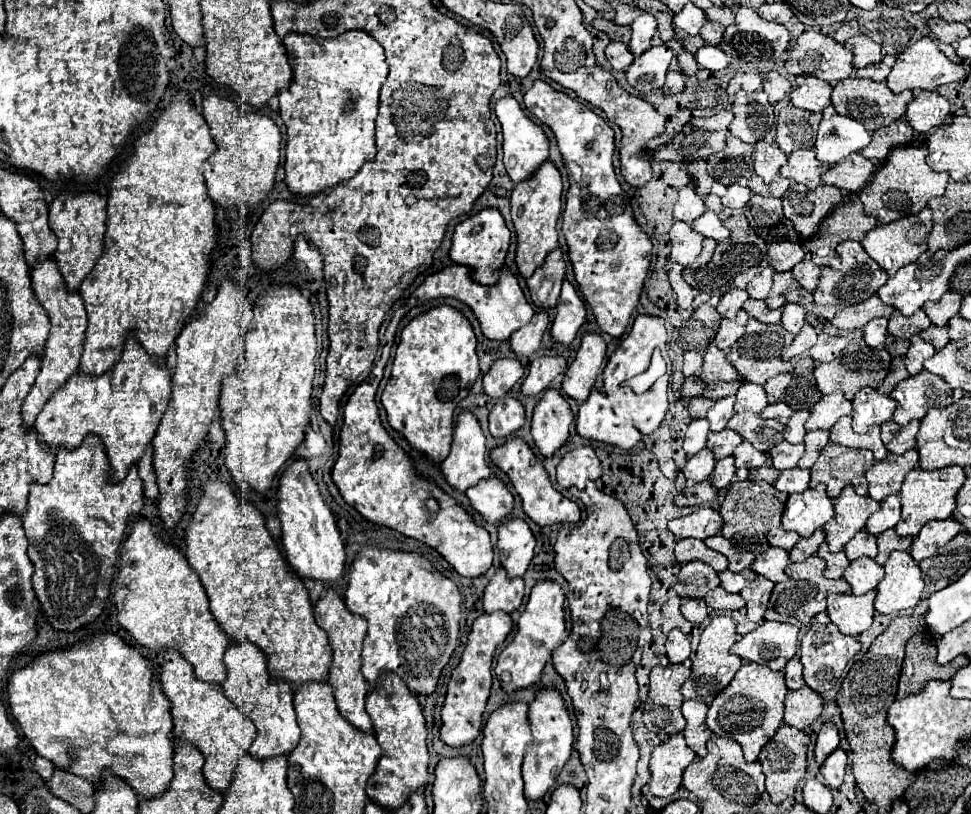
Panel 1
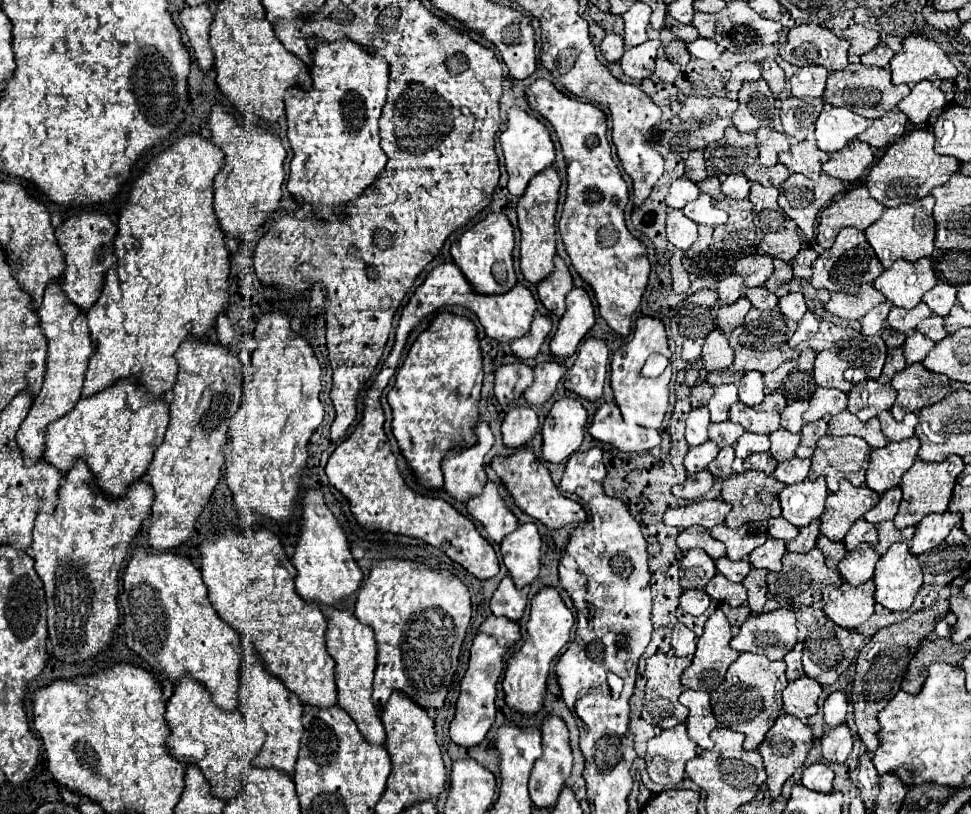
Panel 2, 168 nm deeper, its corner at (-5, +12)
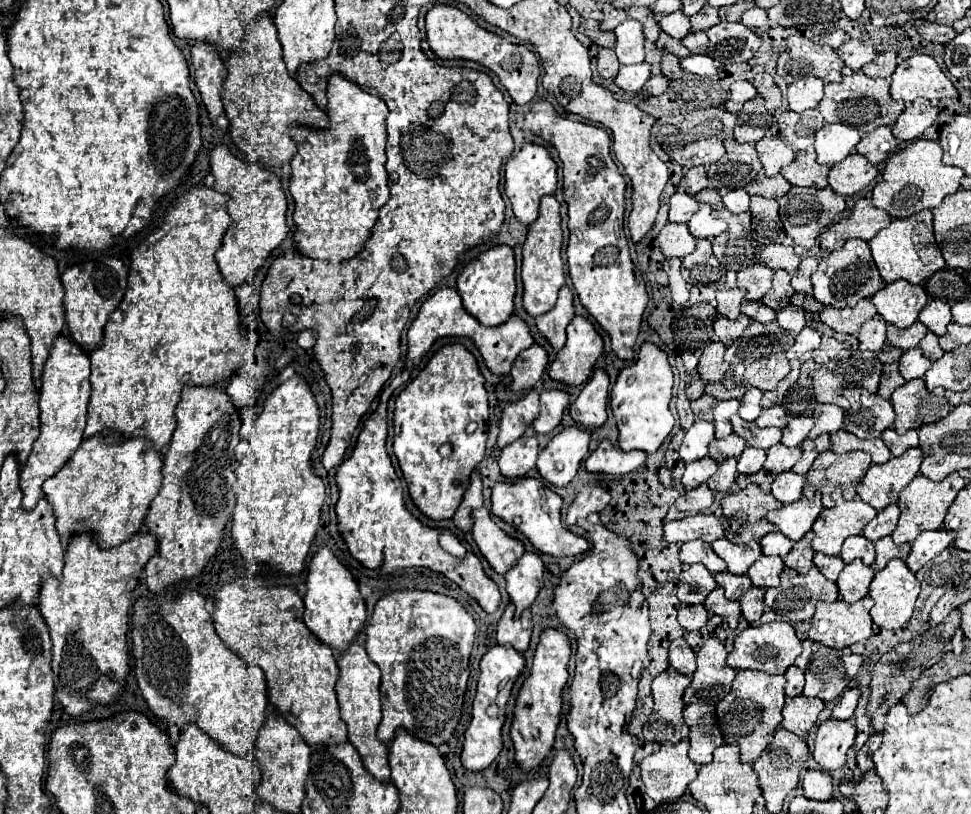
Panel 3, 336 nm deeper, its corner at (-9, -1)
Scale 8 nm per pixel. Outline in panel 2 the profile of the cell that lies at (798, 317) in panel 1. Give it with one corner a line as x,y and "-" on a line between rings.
790,292
788,296
780,298
778,308
780,308
780,312
784,316
788,316
794,322
798,322
804,316
804,312
806,312
806,302
804,302
804,296
800,292
796,292
796,294

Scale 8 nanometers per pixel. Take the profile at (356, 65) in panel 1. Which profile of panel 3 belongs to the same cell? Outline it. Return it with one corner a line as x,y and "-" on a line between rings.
344,75
328,79
328,109
330,127
292,127
296,155
292,157
290,193
294,197
294,241
306,257
325,261
325,273
335,270
344,259
354,257
372,225
378,219
378,209
388,201
386,163
386,127
388,107
382,97
362,91

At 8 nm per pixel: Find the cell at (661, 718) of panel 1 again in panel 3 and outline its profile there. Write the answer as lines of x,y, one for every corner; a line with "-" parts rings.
674,669
660,673
652,681
654,711
644,725
644,737
660,745
670,745
680,739
688,739
688,725
682,717
684,689
690,683
688,675
680,675

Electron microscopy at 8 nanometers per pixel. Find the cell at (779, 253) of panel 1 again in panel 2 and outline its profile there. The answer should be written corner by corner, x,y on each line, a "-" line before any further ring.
778,230
778,232
770,232
762,238
760,242
760,250
772,258
780,258
790,262
798,250
802,248
802,238
796,230

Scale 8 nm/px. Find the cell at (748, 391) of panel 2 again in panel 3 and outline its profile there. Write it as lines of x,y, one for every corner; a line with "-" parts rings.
750,387
746,391
746,395
742,397
742,405
740,405
740,411
738,415
746,421
756,421
762,407
760,407
760,399
762,399
762,391
756,389
756,387

